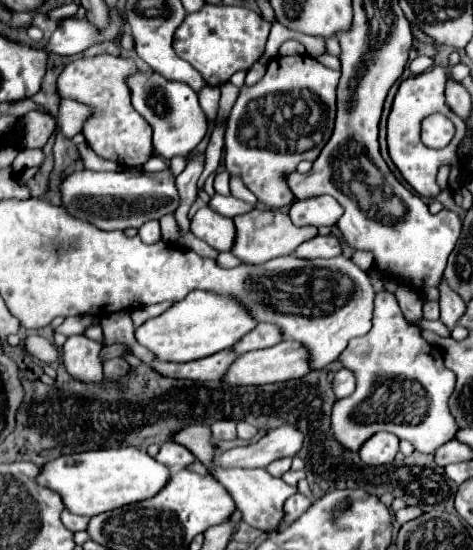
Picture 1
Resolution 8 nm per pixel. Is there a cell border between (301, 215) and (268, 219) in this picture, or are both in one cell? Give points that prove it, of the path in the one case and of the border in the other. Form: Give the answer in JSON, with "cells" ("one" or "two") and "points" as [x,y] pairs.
{"cells":"two","points":[[289,214],[290,218],[292,219],[292,222],[296,226],[317,226],[318,228]]}

